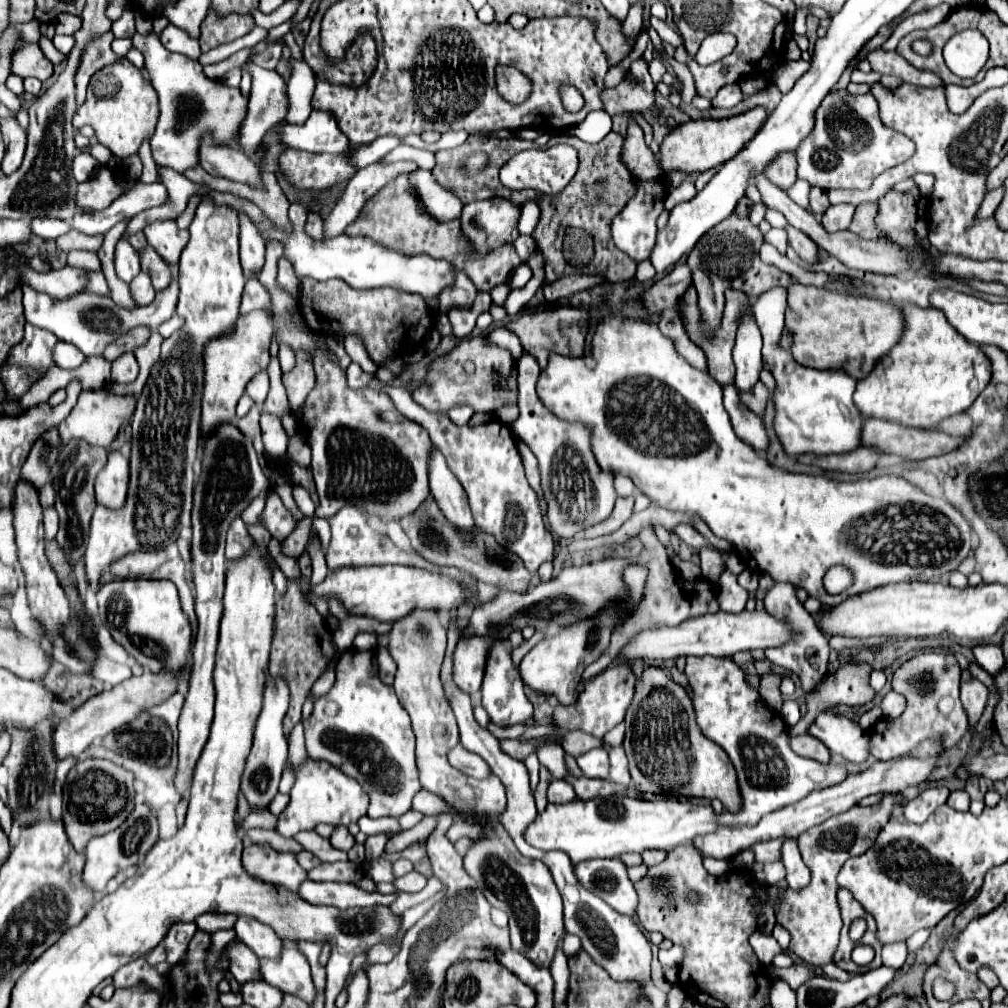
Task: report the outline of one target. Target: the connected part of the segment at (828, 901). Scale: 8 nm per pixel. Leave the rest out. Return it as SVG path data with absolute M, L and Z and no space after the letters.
M887 793L877 805L871 807L851 807L847 813L835 815L827 819L825 823L807 829L801 833L799 841L799 851L803 855L805 865L811 869L811 883L805 889L799 891L785 891L783 901L774 904L775 885L767 889L766 903L770 903L775 911L777 921L791 933L791 943L789 951L795 953L799 959L803 959L809 965L823 965L833 959L833 949L837 949L839 941L839 931L841 931L841 913L837 905L837 873L843 867L843 863L851 857L863 855L873 843L877 833L885 827L889 821L893 809L901 805L903 795L901 793Z

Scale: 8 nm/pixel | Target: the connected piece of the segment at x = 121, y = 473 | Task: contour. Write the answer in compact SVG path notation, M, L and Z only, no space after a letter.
M111 451L105 469L97 475L95 481L95 497L97 505L107 509L121 509L127 499L129 487L129 459L123 457L121 451Z

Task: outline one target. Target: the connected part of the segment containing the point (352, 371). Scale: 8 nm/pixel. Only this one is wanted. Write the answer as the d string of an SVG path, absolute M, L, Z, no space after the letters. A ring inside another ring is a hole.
M351 363L351 365L347 367L347 385L349 385L351 389L361 389L361 387L365 387L365 385L369 383L369 377L371 377L371 375L365 375L365 371L363 371L357 363Z

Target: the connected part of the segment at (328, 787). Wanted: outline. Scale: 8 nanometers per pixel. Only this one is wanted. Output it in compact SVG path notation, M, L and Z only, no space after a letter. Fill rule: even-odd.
M309 757L301 765L289 765L289 767L295 775L295 783L289 791L291 797L289 805L277 817L277 833L281 833L283 837L293 837L295 833L305 829L315 829L319 823L347 827L349 823L355 823L359 817L365 815L369 801L355 801L355 793L365 793L365 791L353 777L339 773L337 767L325 761L313 761Z

